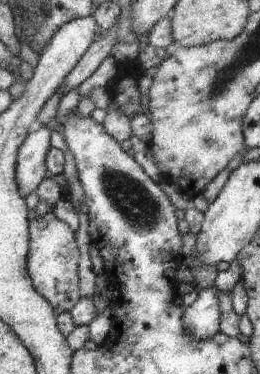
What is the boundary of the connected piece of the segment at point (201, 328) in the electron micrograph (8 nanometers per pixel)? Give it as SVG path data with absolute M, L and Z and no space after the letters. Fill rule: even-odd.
M216 287L199 290L198 299L184 309L184 326L196 339L212 339L221 332L221 305Z

